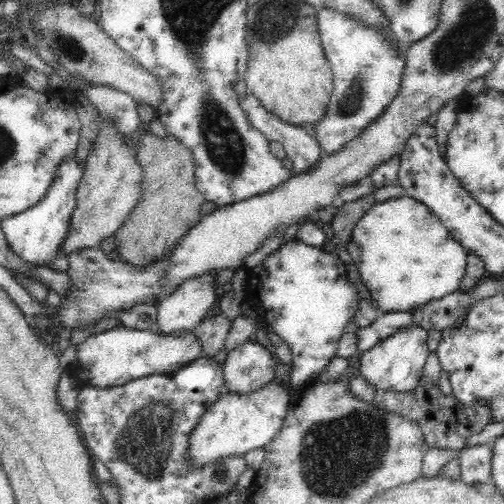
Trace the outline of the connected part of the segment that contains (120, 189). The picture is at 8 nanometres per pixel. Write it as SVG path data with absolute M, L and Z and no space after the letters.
M102 118L94 148L85 162L86 172L77 188L75 210L70 216L66 238L60 244L58 257L69 258L69 254L82 249L99 248L99 244L114 236L132 216L141 198L142 168L137 164L136 148L124 143L114 125Z

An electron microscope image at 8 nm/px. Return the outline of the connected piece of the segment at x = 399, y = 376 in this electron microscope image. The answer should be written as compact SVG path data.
M408 324L398 328L394 334L386 337L359 356L359 375L366 379L366 383L378 391L394 391L396 393L409 393L413 391L423 378L423 370L430 351L426 346L427 331L418 325Z

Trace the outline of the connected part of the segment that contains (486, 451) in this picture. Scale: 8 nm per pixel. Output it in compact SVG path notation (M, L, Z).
M476 445L466 447L459 454L460 481L466 485L493 483L491 477L491 458L493 447Z

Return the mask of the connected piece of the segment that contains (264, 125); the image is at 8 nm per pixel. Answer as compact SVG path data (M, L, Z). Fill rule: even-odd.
M246 93L238 96L238 105L246 113L250 125L259 130L269 141L279 142L286 150L287 158L294 163L294 174L310 171L322 158L321 147L312 131L304 126L282 122L277 116L272 115L262 103L252 94Z

